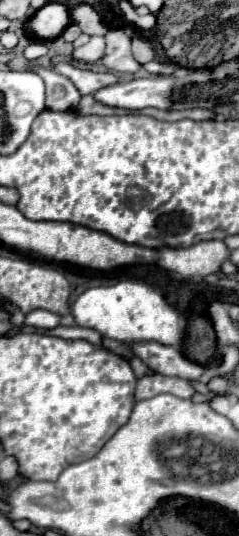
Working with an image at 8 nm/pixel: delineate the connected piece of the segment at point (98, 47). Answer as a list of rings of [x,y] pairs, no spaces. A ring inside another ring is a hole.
[[[91,37],[91,41],[79,49],[73,49],[73,57],[77,61],[85,63],[97,63],[105,53],[105,39],[103,37]]]

